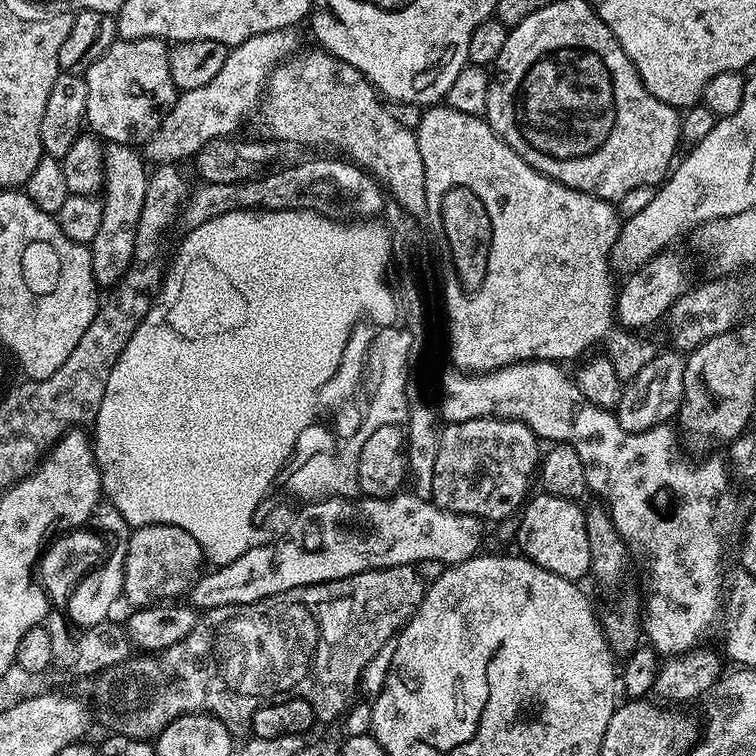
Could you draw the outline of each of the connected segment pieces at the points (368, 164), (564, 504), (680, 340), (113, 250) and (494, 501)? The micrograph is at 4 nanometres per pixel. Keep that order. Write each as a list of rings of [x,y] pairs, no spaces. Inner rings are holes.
[[[323,50],[308,52],[305,56],[293,55],[278,65],[268,79],[268,87],[262,97],[264,128],[273,141],[288,144],[329,144],[337,148],[353,164],[376,177],[386,186],[389,197],[410,216],[419,217],[426,209],[426,178],[422,166],[422,154],[418,150],[416,133],[402,126],[394,118],[391,107],[386,106],[371,82],[357,68],[342,62],[337,56]]]
[[[547,494],[539,495],[533,495],[523,505],[522,515],[518,520],[519,535],[524,535],[523,555],[538,566],[550,570],[550,574],[558,574],[567,580],[583,581],[583,576],[587,577],[591,570],[585,509],[574,500]]]
[[[716,278],[705,284],[689,287],[688,291],[670,306],[666,317],[668,336],[672,339],[671,347],[683,354],[694,351],[702,342],[710,342],[710,338],[718,338],[718,334],[726,334],[736,327],[744,312],[744,292],[732,278]]]
[[[104,144],[104,190],[102,193],[102,222],[98,225],[98,234],[94,234],[92,243],[92,273],[101,289],[111,290],[119,284],[126,270],[133,268],[134,234],[138,230],[138,218],[142,218],[142,206],[146,202],[146,186],[148,185],[149,169],[144,169],[146,160],[140,156],[135,147],[127,144]]]
[[[483,416],[470,422],[447,425],[441,431],[440,438],[441,445],[438,446],[438,458],[434,465],[432,503],[447,512],[479,516],[488,522],[504,522],[521,511],[522,505],[529,499],[528,487],[534,484],[542,459],[541,441],[523,422]]]

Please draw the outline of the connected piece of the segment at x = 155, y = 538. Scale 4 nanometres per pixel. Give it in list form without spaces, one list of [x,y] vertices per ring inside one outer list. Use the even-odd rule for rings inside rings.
[[[151,523],[150,526],[133,529],[129,533],[126,558],[123,562],[123,599],[128,600],[132,604],[130,606],[134,608],[179,599],[187,595],[187,592],[200,580],[205,566],[206,561],[201,544],[180,526]]]

